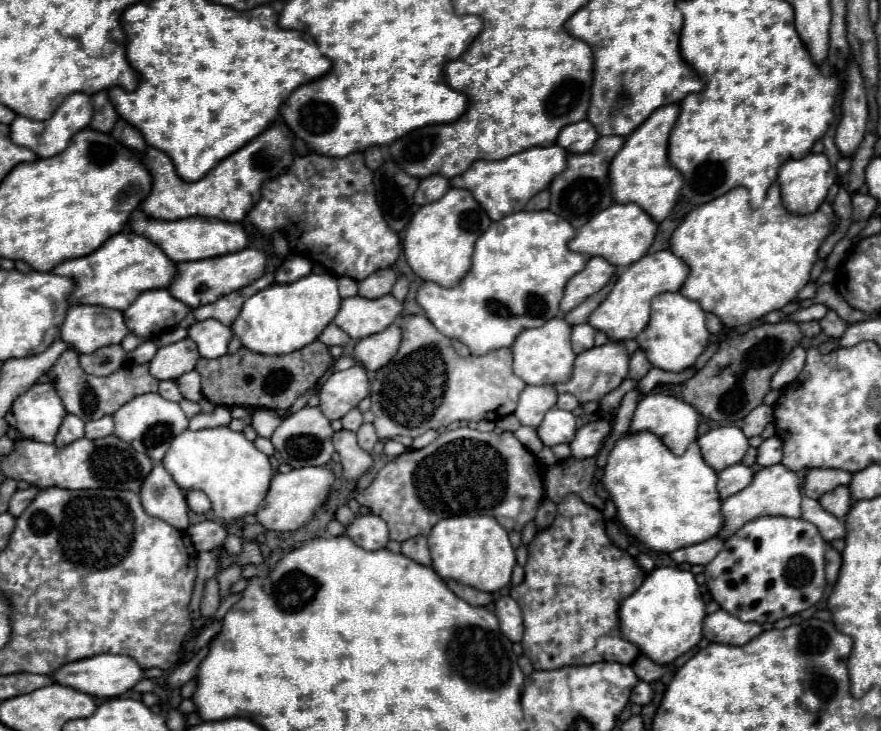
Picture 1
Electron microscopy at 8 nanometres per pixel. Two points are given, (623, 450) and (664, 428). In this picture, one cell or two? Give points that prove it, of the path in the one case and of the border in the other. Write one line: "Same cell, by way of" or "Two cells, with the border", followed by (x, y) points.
Two cells, with the border (626, 436), (647, 432), (653, 433), (676, 455), (685, 453), (686, 449), (697, 440)

